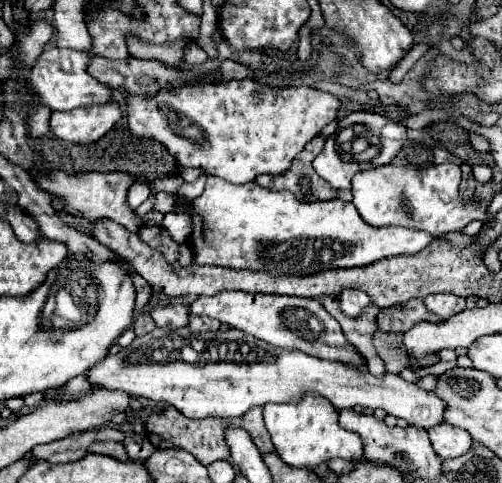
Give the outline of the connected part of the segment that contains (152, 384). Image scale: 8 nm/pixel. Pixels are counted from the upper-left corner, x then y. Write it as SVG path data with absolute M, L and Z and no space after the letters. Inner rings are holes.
M153 329L143 337L135 337L135 341L129 347L119 349L119 353L107 355L103 363L87 373L87 381L93 387L169 403L189 419L241 417L251 407L301 401L307 393L321 395L335 409L351 409L355 405L361 405L363 409L383 409L421 429L441 423L445 411L445 403L435 397L435 393L423 391L415 383L405 383L399 375L387 373L383 379L377 379L371 373L359 375L343 363L315 359L301 351L279 351L253 335L243 335L235 329L205 333ZM195 341L201 341L201 351L197 351L197 357L189 359L185 357L185 351L191 349Z

